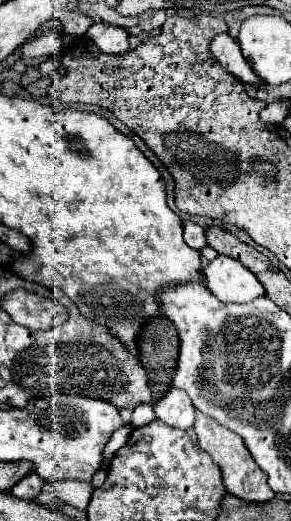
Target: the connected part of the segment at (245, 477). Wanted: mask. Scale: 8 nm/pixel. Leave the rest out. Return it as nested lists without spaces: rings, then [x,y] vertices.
[[[201,411],[195,413],[193,427],[195,427],[197,439],[199,439],[197,441],[199,447],[203,451],[207,451],[211,455],[211,459],[219,465],[219,469],[223,473],[223,485],[231,495],[237,495],[239,499],[247,499],[247,501],[255,501],[255,503],[261,503],[261,501],[275,497],[275,493],[269,489],[269,485],[265,481],[265,473],[261,473],[261,469],[253,461],[251,453],[247,453],[247,447],[237,433],[231,433],[227,427],[219,425],[213,417],[207,417]]]

